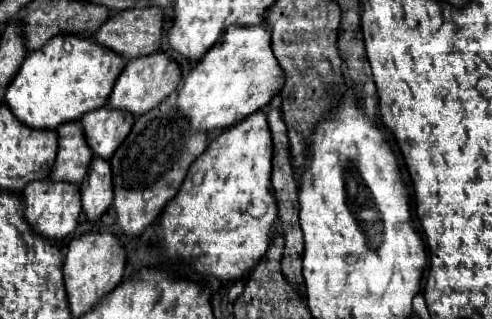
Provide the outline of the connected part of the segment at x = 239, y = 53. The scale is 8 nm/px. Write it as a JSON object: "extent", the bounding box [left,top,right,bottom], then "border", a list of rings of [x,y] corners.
{"extent":[176,26,284,132],"border":[[[252,26],[252,28],[228,28],[216,46],[204,54],[204,58],[190,70],[190,74],[184,78],[184,84],[178,92],[176,110],[188,118],[188,124],[196,132],[212,132],[216,128],[230,128],[232,124],[242,122],[250,114],[262,110],[268,106],[274,94],[278,94],[284,78],[280,72],[280,66],[276,66],[276,58],[270,48],[268,28],[266,26]]]}

